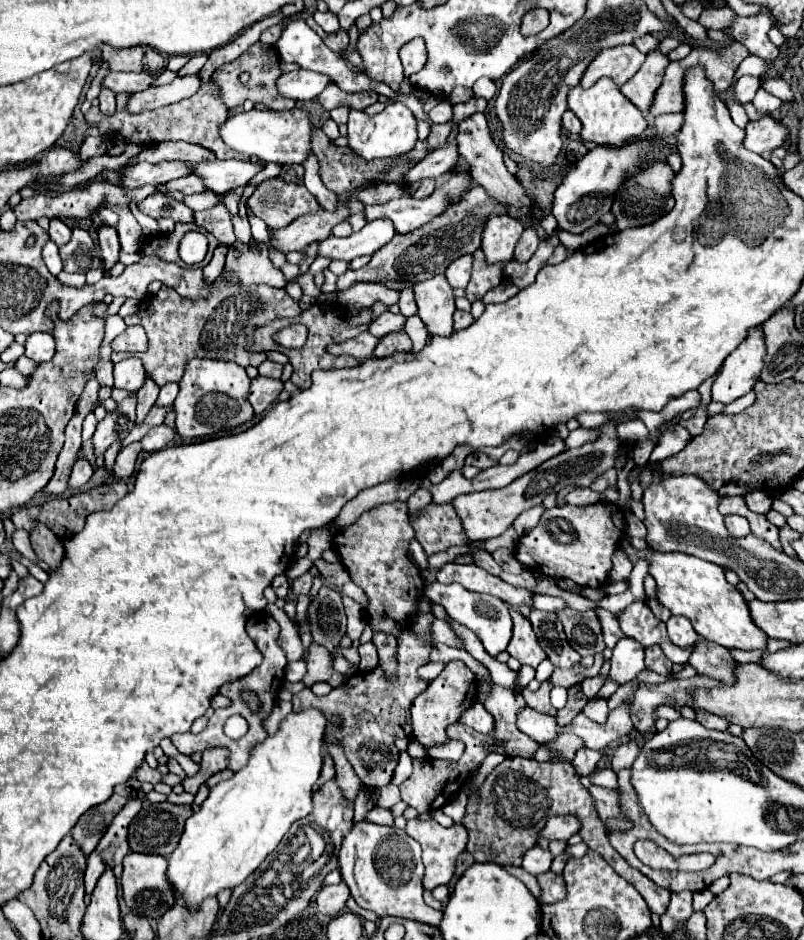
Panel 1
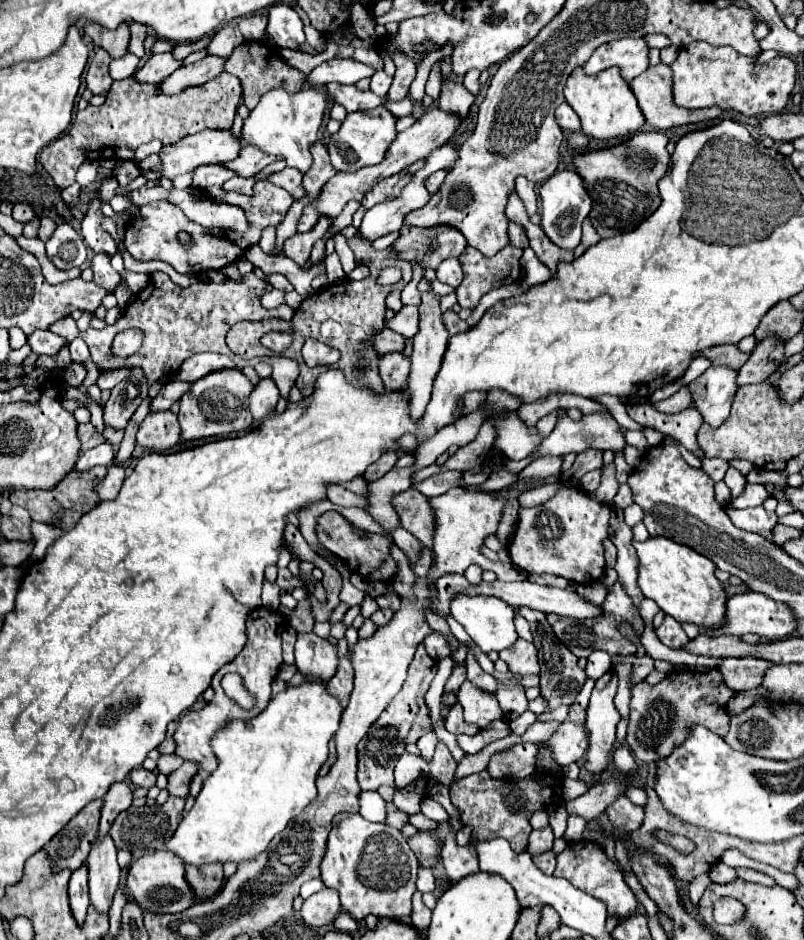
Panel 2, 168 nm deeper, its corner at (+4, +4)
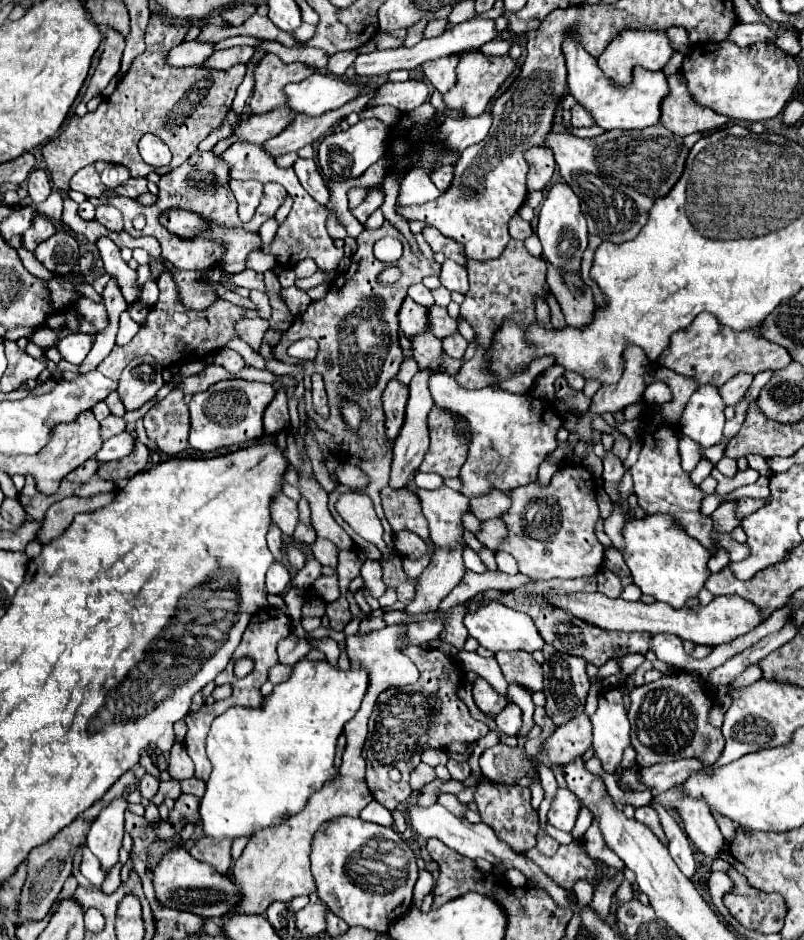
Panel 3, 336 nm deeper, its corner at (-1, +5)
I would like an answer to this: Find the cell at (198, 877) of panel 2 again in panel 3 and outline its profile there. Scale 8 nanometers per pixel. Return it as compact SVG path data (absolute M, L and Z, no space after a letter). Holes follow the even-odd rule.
M199 838L189 852L197 860L211 864L221 874L225 874L231 866L231 842L207 842L207 838Z

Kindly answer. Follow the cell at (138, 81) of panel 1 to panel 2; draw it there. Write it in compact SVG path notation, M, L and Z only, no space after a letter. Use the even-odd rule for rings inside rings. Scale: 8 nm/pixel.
M160 53L152 55L144 67L140 67L132 77L138 79L138 83L154 83L158 85L164 77L174 73L178 67L182 67L182 61L176 61L172 53Z

